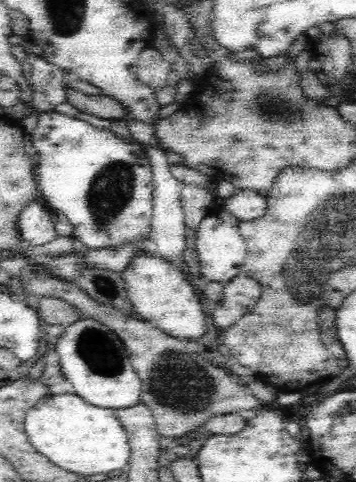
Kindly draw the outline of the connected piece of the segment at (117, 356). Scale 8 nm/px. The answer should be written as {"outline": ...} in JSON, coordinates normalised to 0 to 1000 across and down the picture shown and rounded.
{"outline":[[[222,664],[180,678],[154,726],[166,734],[166,757],[177,780],[199,793],[199,813],[222,820],[244,838],[278,846],[334,851],[390,836],[399,801],[379,761],[346,707],[323,687],[272,664]]]}

